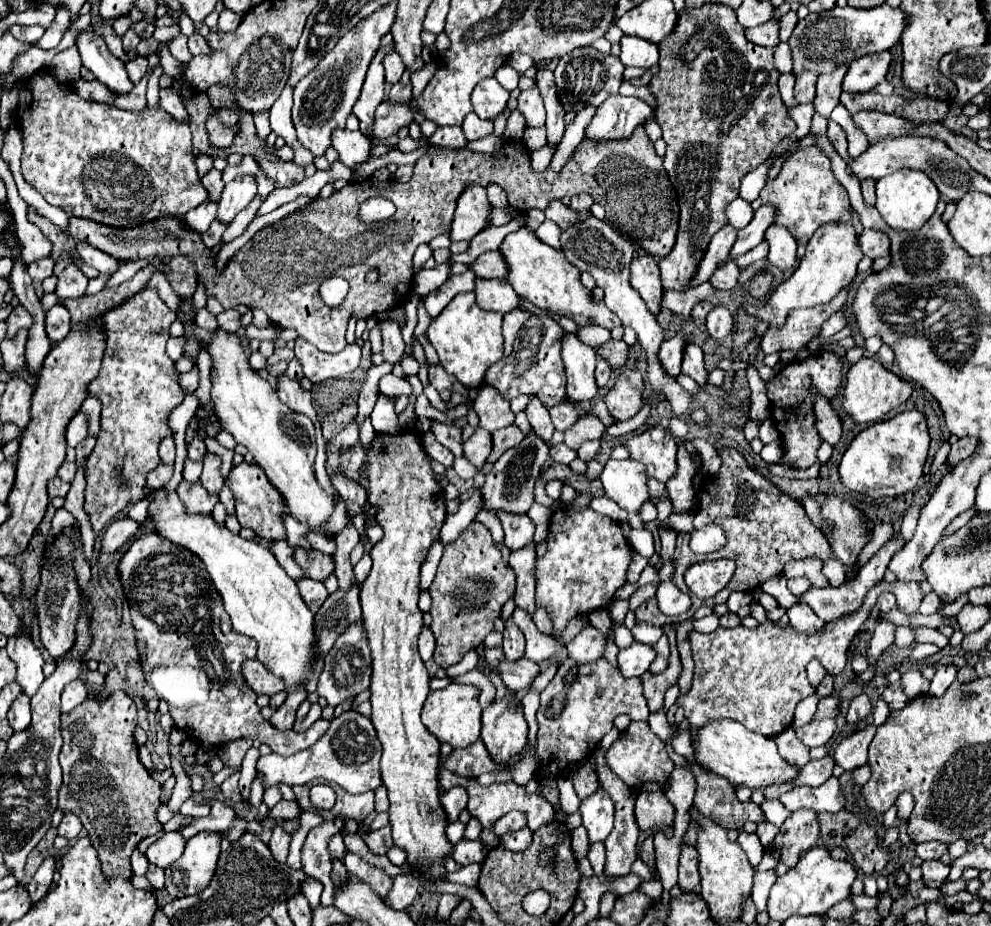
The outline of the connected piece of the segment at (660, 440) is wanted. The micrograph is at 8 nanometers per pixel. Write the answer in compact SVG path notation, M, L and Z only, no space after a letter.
M661 425L647 427L643 433L629 437L623 445L629 449L631 459L647 467L649 477L667 483L675 475L677 441L671 437L669 431L661 429Z

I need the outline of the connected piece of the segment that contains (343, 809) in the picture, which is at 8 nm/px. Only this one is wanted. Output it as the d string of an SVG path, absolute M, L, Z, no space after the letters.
M333 785L333 789L337 793L337 803L333 805L333 809L321 813L327 821L333 821L337 815L343 815L345 819L355 819L357 823L361 823L373 811L373 791L351 795L337 785Z

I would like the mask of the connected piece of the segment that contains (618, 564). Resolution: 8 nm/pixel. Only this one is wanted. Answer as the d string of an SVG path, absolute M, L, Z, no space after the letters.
M555 509L549 521L547 535L547 553L537 559L537 605L545 607L551 613L553 629L559 635L567 621L575 615L585 615L595 609L603 609L613 601L615 591L627 581L627 567L631 563L631 549L627 547L627 539L621 533L621 527L605 515L599 515L591 509L571 511L571 509Z

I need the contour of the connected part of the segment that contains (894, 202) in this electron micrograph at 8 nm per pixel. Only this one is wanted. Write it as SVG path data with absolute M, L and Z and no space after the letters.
M895 171L877 181L877 211L883 221L895 231L917 231L933 215L939 201L939 191L923 171Z

